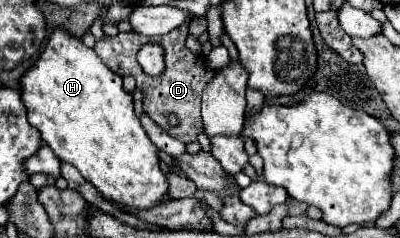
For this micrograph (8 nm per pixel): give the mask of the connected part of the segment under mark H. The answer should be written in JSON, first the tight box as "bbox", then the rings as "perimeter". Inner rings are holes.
{"bbox":[20,27,168,209],"perimeter":[[[56,27],[50,33],[40,59],[22,75],[20,89],[30,125],[40,131],[40,137],[50,145],[54,155],[74,165],[82,173],[82,177],[100,191],[102,197],[126,207],[148,209],[158,205],[160,197],[168,191],[168,181],[162,169],[158,167],[156,145],[148,139],[146,131],[142,129],[140,119],[134,113],[132,95],[126,93],[122,87],[122,77],[110,71],[102,63],[102,59],[98,59],[94,49],[86,47],[66,29]]]}

